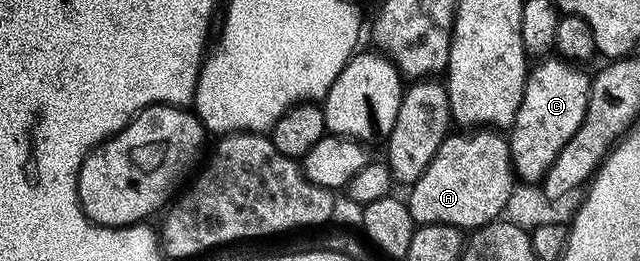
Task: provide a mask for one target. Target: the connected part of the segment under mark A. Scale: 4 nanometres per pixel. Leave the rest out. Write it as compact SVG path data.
M461 130L458 136L446 136L444 143L438 146L430 165L408 189L407 203L414 225L450 224L462 230L472 230L482 228L502 215L514 187L515 173L508 139L497 130Z

